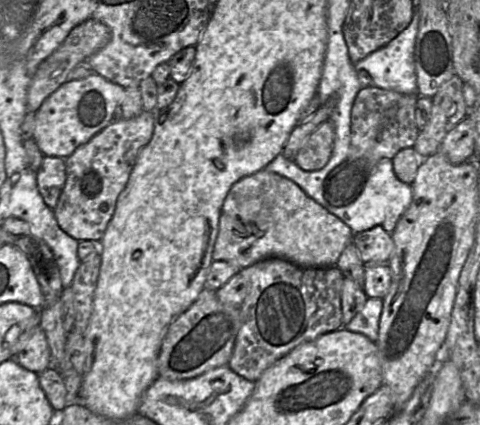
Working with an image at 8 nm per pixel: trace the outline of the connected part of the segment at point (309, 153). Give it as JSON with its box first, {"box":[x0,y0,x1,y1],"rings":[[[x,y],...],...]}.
{"box":[294,120,334,171],"rings":[[[328,120],[321,123],[299,149],[294,161],[304,171],[322,169],[332,155],[334,138],[332,122]]]}

